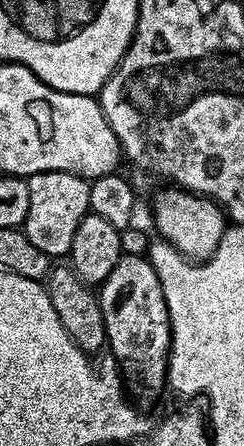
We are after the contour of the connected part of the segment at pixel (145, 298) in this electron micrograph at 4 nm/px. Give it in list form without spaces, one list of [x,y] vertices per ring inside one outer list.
[[[120,255],[117,266],[113,266],[103,283],[98,285],[97,295],[101,314],[105,318],[106,347],[109,352],[111,348],[110,355],[121,369],[126,391],[136,401],[157,395],[167,384],[167,360],[171,356],[171,319],[165,306],[165,294],[161,290],[157,272],[153,270],[150,259],[147,256]]]

